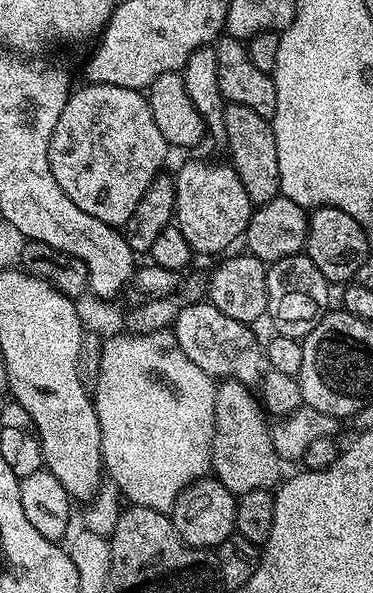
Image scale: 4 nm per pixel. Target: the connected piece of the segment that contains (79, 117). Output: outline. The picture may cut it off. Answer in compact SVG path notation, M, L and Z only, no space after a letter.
M94 83L84 86L84 89L76 88L67 98L65 111L61 111L57 127L53 127L49 167L53 171L53 179L61 183L61 191L65 191L65 195L69 195L69 199L85 211L85 215L93 215L93 219L101 219L101 223L106 225L123 227L129 215L137 211L141 195L145 195L155 178L164 172L163 164L167 161L169 146L165 135L161 135L161 130L157 128L153 111L149 111L146 96L140 90Z

